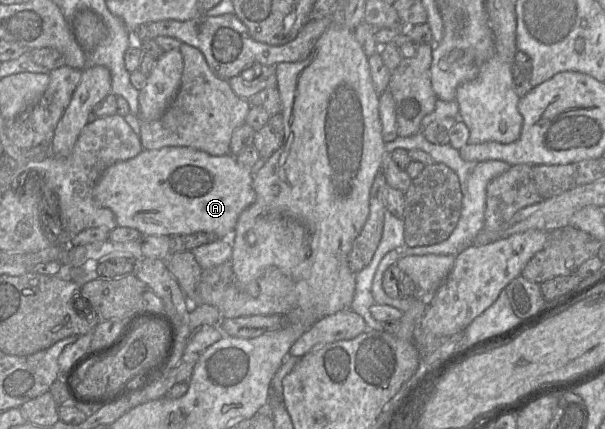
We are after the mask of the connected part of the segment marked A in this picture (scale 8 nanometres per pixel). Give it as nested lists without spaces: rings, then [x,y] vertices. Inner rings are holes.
[[[163,147],[159,150],[142,150],[136,157],[113,164],[107,168],[93,189],[93,198],[101,206],[110,209],[116,218],[119,227],[127,227],[138,230],[143,236],[178,236],[190,235],[198,232],[215,234],[219,239],[229,239],[235,230],[240,214],[251,206],[256,200],[253,189],[253,175],[250,170],[238,164],[235,157],[230,154],[224,156],[212,156],[203,151],[190,147]]]

